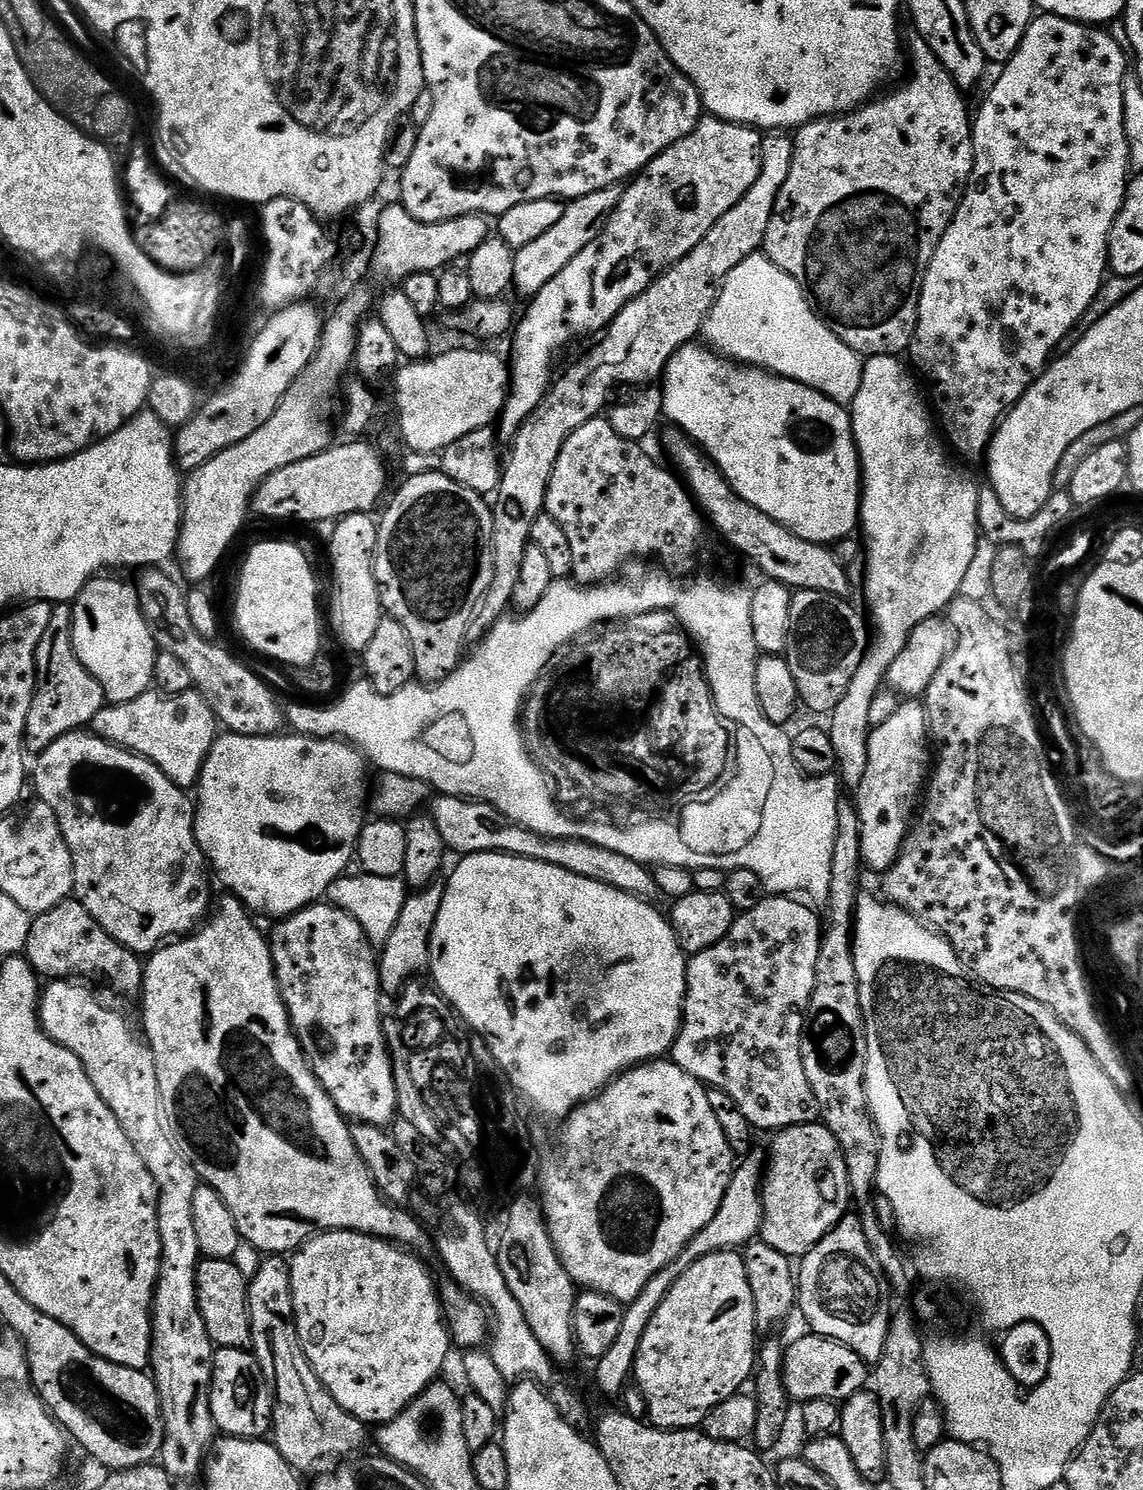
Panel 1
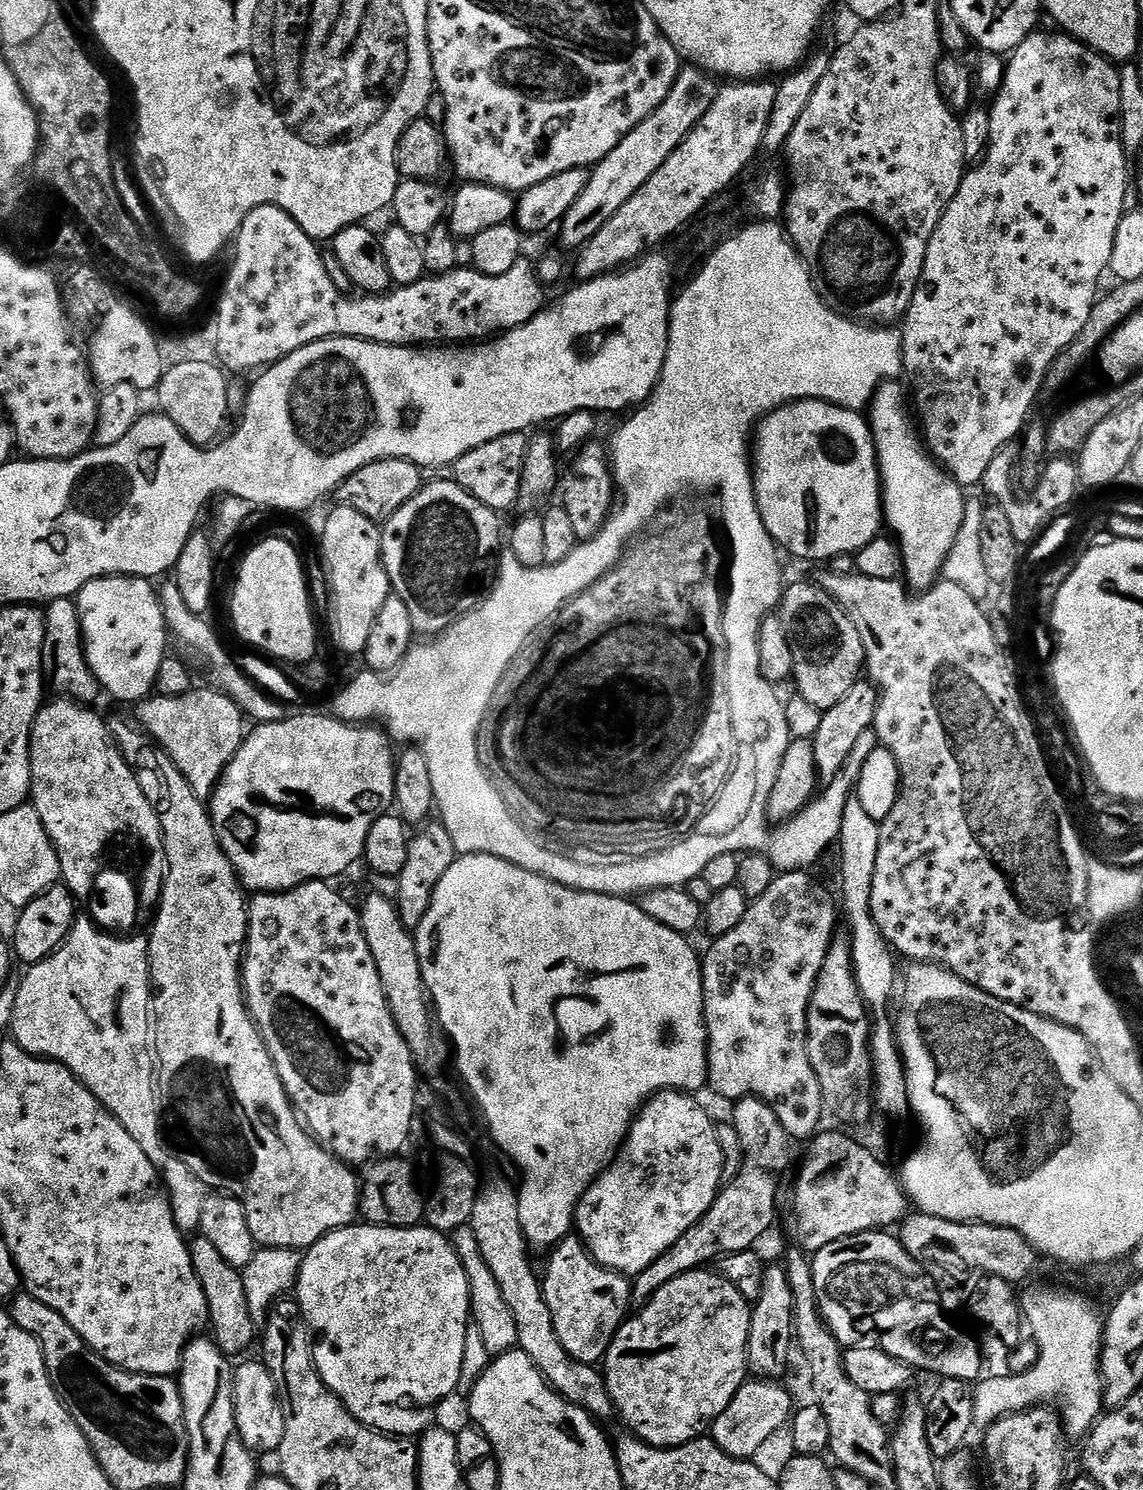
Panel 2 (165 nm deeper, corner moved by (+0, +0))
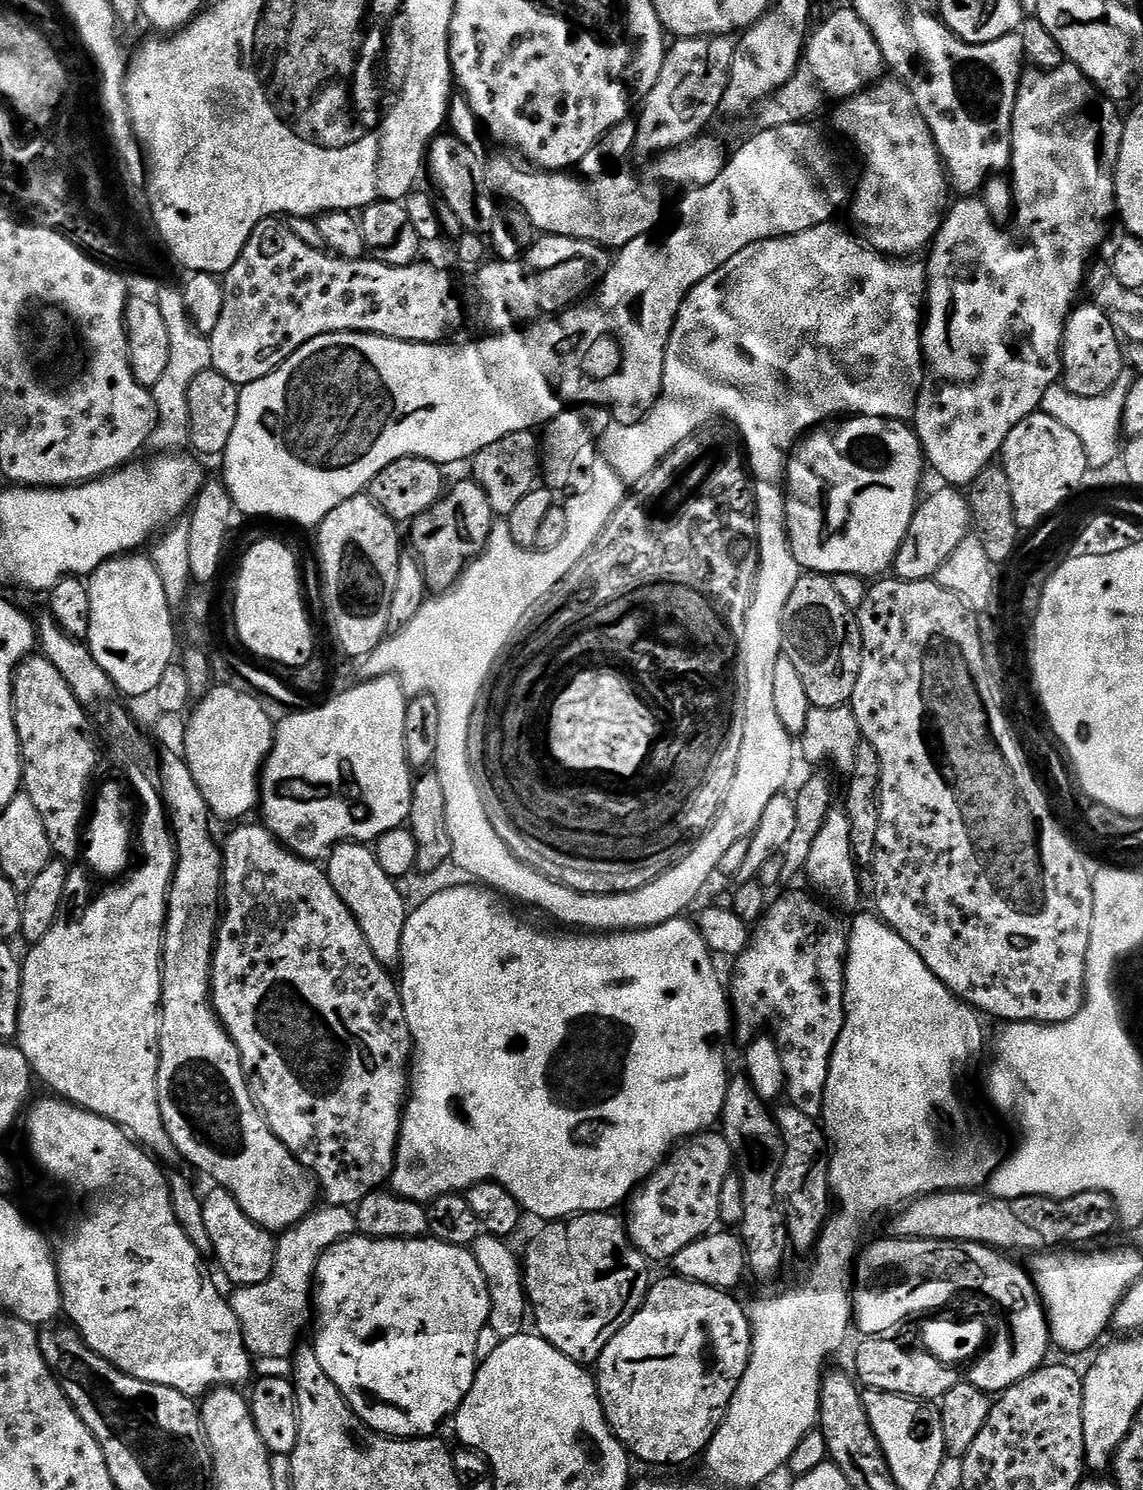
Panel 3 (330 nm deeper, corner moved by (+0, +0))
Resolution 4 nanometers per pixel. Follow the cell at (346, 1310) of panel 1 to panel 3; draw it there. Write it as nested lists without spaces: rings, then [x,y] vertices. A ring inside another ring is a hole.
[[[353,1234],[330,1246],[320,1255],[316,1263],[314,1277],[314,1328],[316,1324],[316,1357],[326,1370],[326,1378],[338,1386],[346,1402],[356,1412],[356,1417],[367,1424],[374,1432],[393,1438],[428,1438],[444,1419],[455,1417],[460,1404],[470,1394],[478,1367],[476,1346],[480,1342],[480,1331],[489,1327],[491,1298],[488,1293],[487,1280],[475,1260],[475,1254],[468,1248],[459,1248],[441,1240],[417,1238],[415,1240],[376,1240],[373,1236]]]

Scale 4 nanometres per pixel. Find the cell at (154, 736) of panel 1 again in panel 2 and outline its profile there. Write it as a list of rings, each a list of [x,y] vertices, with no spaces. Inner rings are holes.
[[[203,687],[181,696],[156,694],[145,699],[139,705],[138,723],[156,739],[160,747],[168,751],[178,770],[182,770],[186,782],[194,786],[194,794],[208,802],[221,774],[240,749],[246,735],[246,717],[231,698],[211,687]]]

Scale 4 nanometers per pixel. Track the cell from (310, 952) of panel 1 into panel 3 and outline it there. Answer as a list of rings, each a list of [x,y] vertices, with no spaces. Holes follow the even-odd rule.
[[[241,823],[225,840],[222,840],[222,855],[224,857],[224,867],[222,869],[222,915],[218,920],[216,929],[216,946],[212,950],[212,967],[210,969],[210,999],[212,1008],[216,1011],[216,1017],[219,1018],[221,1024],[224,1025],[228,1032],[229,1038],[238,1054],[240,1055],[240,1065],[244,1068],[244,1076],[248,1080],[248,1091],[252,1093],[256,1106],[264,1116],[264,1121],[270,1126],[270,1130],[277,1138],[284,1143],[286,1150],[290,1150],[290,1154],[303,1168],[308,1169],[309,1173],[318,1181],[319,1191],[322,1193],[329,1205],[332,1206],[355,1206],[359,1204],[362,1198],[366,1198],[366,1194],[377,1191],[381,1186],[389,1183],[392,1168],[396,1164],[396,1143],[400,1140],[400,1122],[404,1105],[406,1103],[406,1093],[410,1088],[410,1057],[413,1055],[412,1035],[410,1034],[410,1026],[406,1022],[406,1014],[402,1006],[402,998],[397,981],[394,979],[393,973],[387,968],[383,968],[378,962],[378,958],[374,958],[374,953],[370,950],[370,945],[366,943],[366,937],[362,934],[362,926],[358,926],[358,922],[354,918],[354,914],[350,914],[350,910],[346,906],[346,902],[342,902],[342,898],[338,898],[338,890],[334,890],[334,886],[330,886],[330,878],[327,871],[319,863],[304,860],[300,856],[289,852],[280,839],[263,823],[248,824]]]

